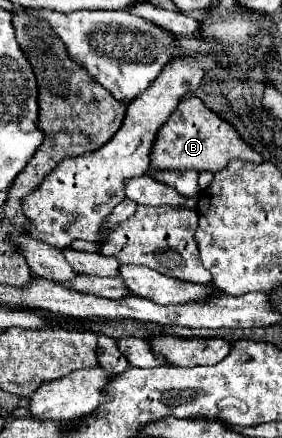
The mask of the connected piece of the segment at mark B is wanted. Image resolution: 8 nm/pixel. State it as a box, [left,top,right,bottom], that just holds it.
[151,99,263,171]

